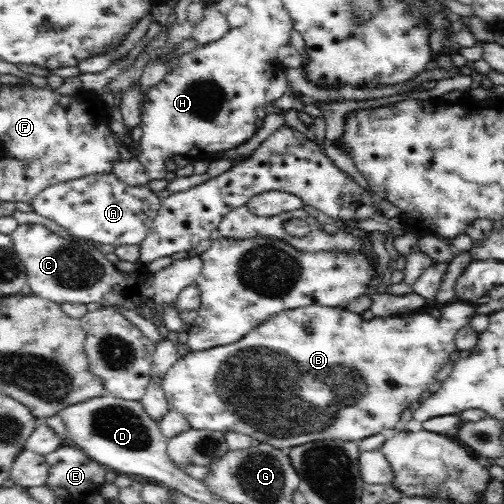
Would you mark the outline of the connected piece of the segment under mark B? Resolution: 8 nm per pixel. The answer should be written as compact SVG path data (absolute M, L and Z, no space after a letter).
M456 300L454 303L440 308L442 313L440 320L432 318L427 311L406 316L376 317L370 321L364 320L362 316L354 312L348 312L346 309L340 308L310 306L292 309L290 312L280 312L280 314L265 320L236 343L212 347L198 352L188 352L186 355L181 356L174 362L174 366L171 366L170 370L166 372L161 384L162 389L166 394L169 408L184 416L194 430L206 429L223 433L246 434L252 437L255 443L262 442L285 451L290 447L305 442L314 442L314 440L324 440L324 438L359 441L381 430L400 426L400 413L415 401L419 402L420 394L424 390L428 390L428 385L435 381L436 373L448 362L448 356L456 350L456 334L462 328L465 328L474 316L477 316L477 308L478 306L475 304Z

